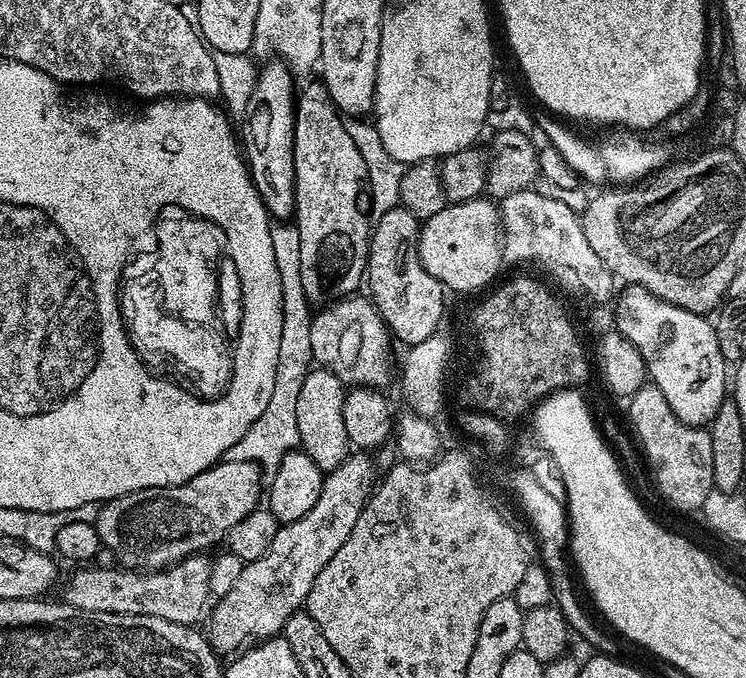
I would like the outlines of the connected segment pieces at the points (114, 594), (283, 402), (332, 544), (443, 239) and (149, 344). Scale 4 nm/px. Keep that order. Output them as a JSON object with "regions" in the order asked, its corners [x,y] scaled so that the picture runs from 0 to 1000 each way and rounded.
{"regions":[[[[273,817],[252,820],[243,832],[231,832],[210,844],[168,841],[161,835],[133,835],[119,844],[102,844],[86,867],[84,883],[111,903],[205,909],[223,912],[223,917],[261,922],[263,913],[275,907],[282,891],[279,872],[284,867],[284,832],[279,823]]],[[[370,327],[361,335],[361,342],[373,410],[378,410],[378,504],[373,509],[373,552],[367,552],[367,577],[362,581],[362,593],[351,617],[346,617],[346,622],[340,622],[340,628],[335,628],[335,634],[330,634],[330,640],[324,640],[314,658],[308,658],[304,671],[307,678],[346,684],[354,693],[369,692],[385,667],[402,661],[399,581],[413,544],[421,537],[416,516],[416,481],[421,463],[405,428],[405,369],[399,357],[399,339],[395,329]]],[[[483,664],[473,665],[461,677],[458,687],[436,701],[426,740],[421,740],[405,764],[375,773],[367,788],[367,799],[362,799],[362,811],[357,811],[351,823],[331,827],[323,836],[327,839],[318,847],[306,875],[291,891],[288,886],[283,892],[277,910],[276,937],[288,962],[316,965],[347,945],[362,944],[379,934],[383,912],[409,895],[421,853],[426,853],[432,835],[437,835],[437,829],[453,817],[458,799],[469,794],[469,782],[475,782],[475,770],[480,770],[480,758],[500,718],[499,696],[500,674]]],[[[654,292],[597,299],[582,322],[564,329],[563,385],[597,426],[638,431],[651,423],[669,404],[673,391],[673,344],[666,302]]],[[[196,369],[178,376],[173,382],[170,392],[166,394],[166,403],[161,407],[158,420],[158,435],[161,438],[161,466],[166,472],[166,485],[172,494],[172,501],[177,513],[185,522],[185,528],[193,535],[194,543],[205,550],[213,552],[220,558],[229,558],[251,572],[260,584],[267,584],[271,590],[291,590],[311,560],[311,519],[308,507],[300,503],[300,496],[295,491],[292,478],[257,478],[257,481],[244,481],[244,475],[225,475],[225,472],[212,472],[214,460],[206,460],[212,448],[206,437],[204,419],[198,419],[204,404],[193,404],[190,410],[182,410],[182,395],[196,395]]]]}

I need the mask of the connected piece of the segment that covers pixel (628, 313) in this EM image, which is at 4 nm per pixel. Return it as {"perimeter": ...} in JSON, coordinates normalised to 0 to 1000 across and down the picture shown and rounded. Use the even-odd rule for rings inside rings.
{"perimeter":[[[843,419],[835,426],[836,438],[826,454],[824,482],[836,496],[840,496],[849,510],[861,522],[863,538],[869,541],[873,565],[885,577],[885,588],[901,606],[899,612],[913,625],[921,625],[925,631],[948,628],[954,624],[957,611],[968,599],[973,587],[971,571],[977,571],[979,549],[973,544],[973,534],[968,528],[968,516],[962,516],[962,499],[956,473],[948,465],[914,457],[891,442],[882,441],[874,431],[869,431],[861,422]]]}

